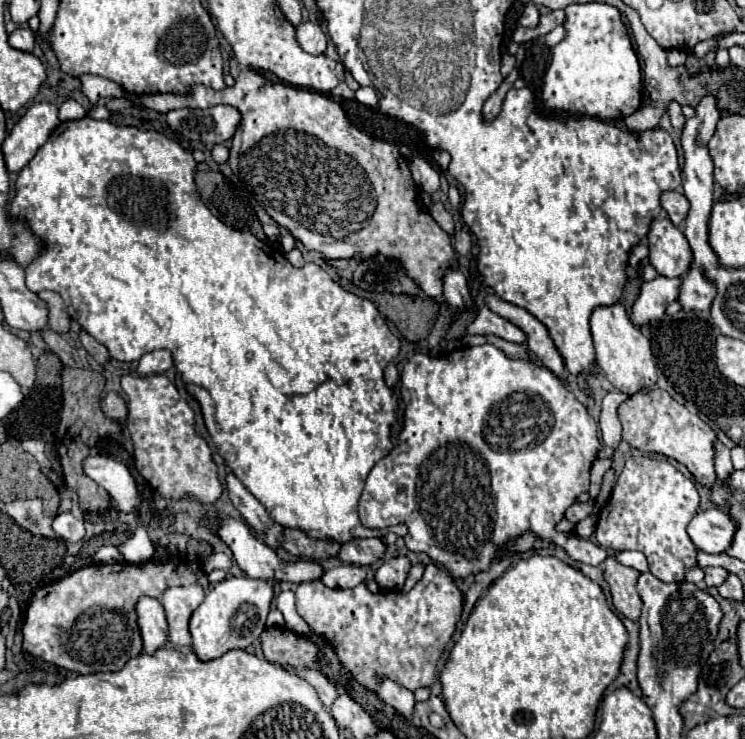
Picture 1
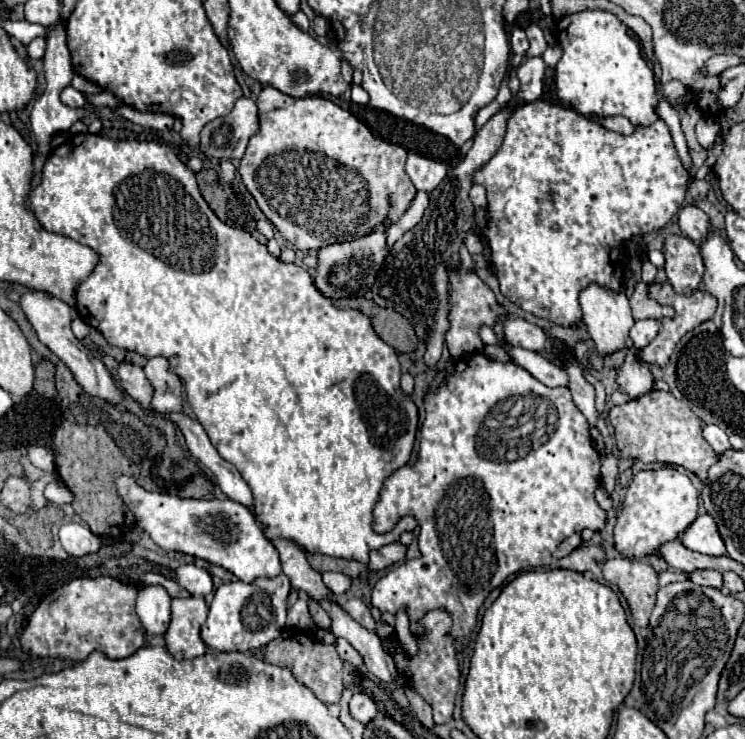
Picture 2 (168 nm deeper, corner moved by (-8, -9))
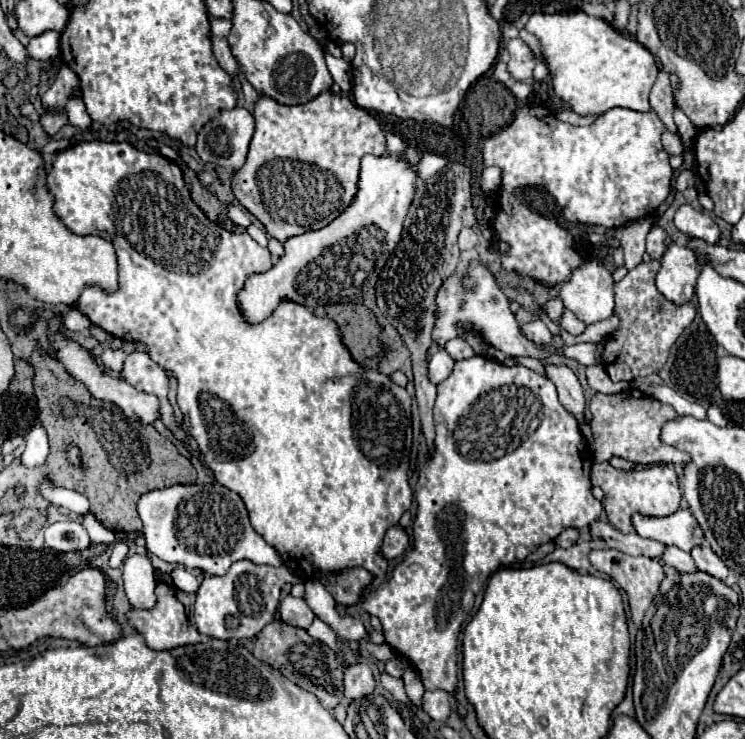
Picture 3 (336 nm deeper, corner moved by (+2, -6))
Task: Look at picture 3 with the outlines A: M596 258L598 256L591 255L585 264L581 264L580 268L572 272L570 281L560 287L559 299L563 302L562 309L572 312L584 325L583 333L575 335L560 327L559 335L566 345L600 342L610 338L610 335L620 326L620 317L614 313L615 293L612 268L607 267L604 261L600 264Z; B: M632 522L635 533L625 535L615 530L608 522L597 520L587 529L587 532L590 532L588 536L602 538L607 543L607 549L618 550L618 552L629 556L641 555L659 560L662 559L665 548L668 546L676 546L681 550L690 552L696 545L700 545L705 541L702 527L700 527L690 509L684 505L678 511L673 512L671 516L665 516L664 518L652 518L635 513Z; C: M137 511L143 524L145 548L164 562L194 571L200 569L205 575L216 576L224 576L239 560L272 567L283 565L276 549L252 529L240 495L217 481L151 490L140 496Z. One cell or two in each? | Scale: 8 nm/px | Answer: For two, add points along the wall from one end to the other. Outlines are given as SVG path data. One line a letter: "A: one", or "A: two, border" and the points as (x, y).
A: two, border (613, 313), (606, 319), (589, 323), (584, 327)
B: two, border (635, 533), (660, 541), (666, 546)
C: one

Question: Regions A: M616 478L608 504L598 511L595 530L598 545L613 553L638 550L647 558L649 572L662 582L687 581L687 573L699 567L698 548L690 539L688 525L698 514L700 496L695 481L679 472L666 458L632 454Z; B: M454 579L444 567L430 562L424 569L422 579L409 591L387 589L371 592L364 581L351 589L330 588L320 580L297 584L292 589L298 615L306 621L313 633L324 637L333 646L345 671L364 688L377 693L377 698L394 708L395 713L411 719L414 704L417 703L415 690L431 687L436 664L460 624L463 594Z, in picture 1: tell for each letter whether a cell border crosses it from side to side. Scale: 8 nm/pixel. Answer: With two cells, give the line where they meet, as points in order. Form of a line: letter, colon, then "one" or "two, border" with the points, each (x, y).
A: one
B: two, border (377, 692), (379, 684), (386, 677), (413, 692)

